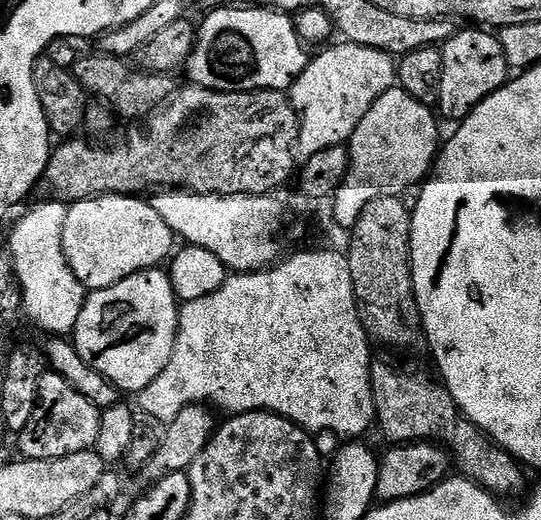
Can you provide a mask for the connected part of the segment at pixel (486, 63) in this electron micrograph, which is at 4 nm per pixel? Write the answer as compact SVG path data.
M464 27L445 41L442 46L444 74L440 80L438 113L451 123L459 123L472 113L472 108L482 103L494 91L510 80L506 51L502 51L499 36L480 27Z

